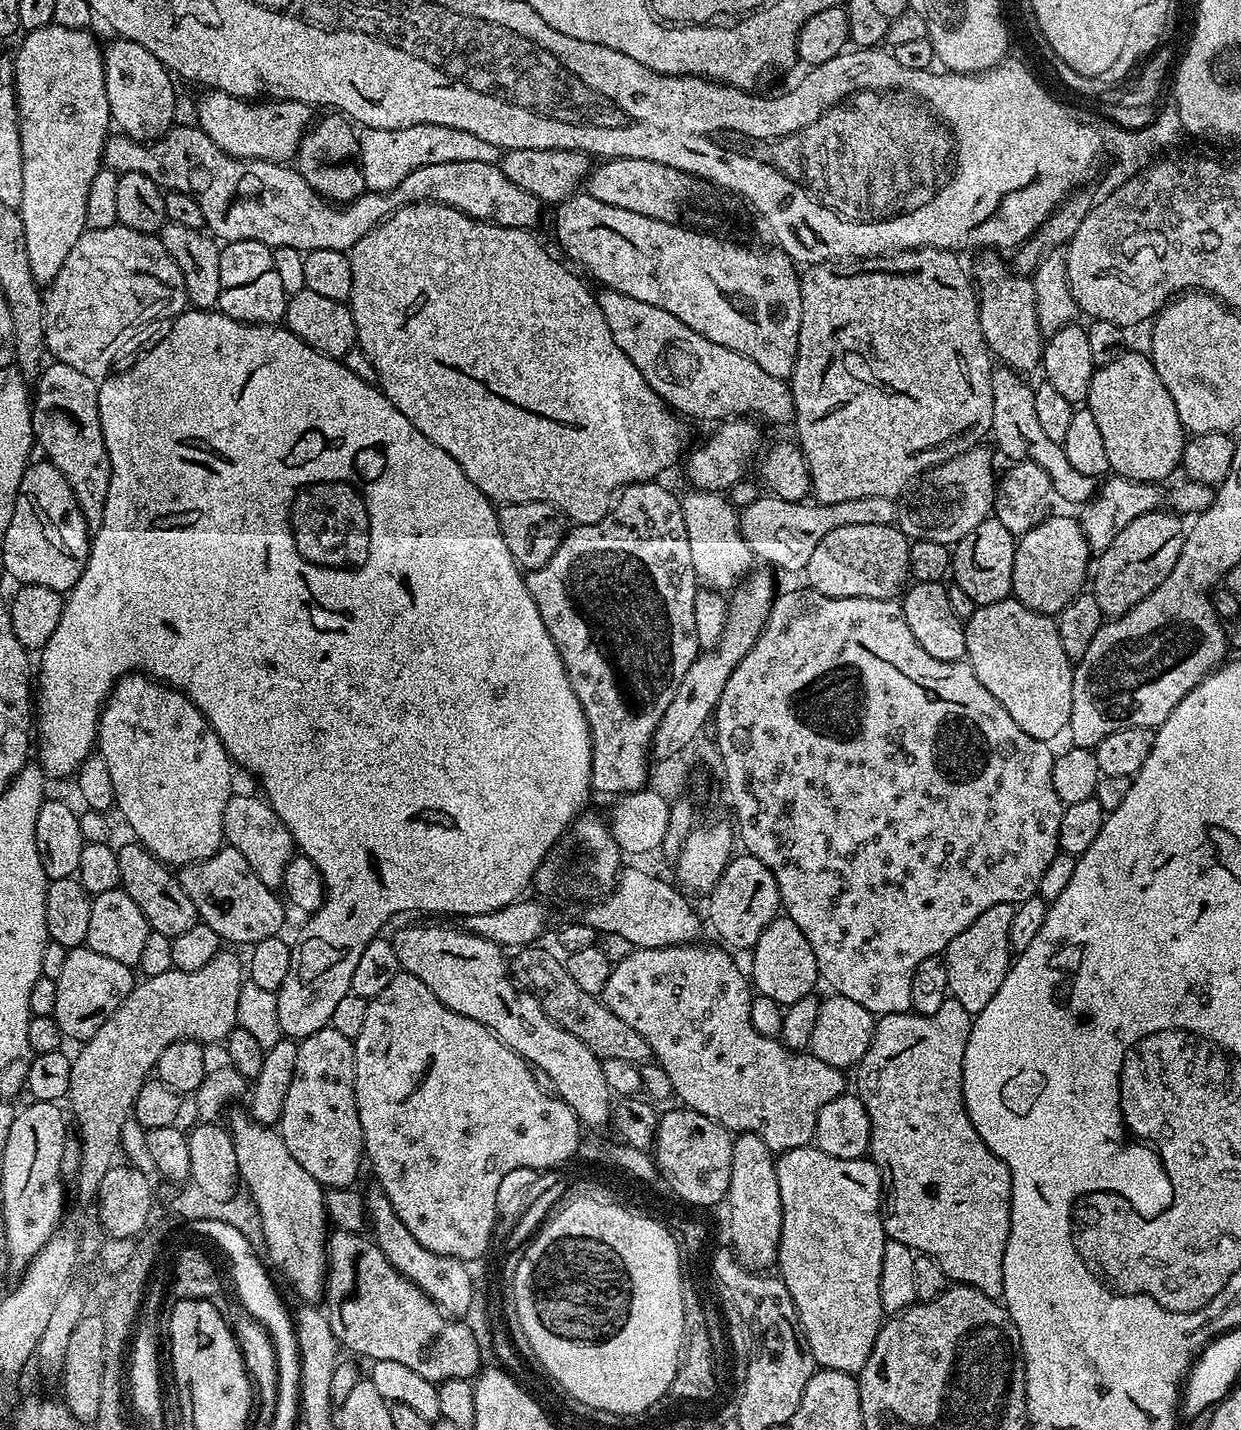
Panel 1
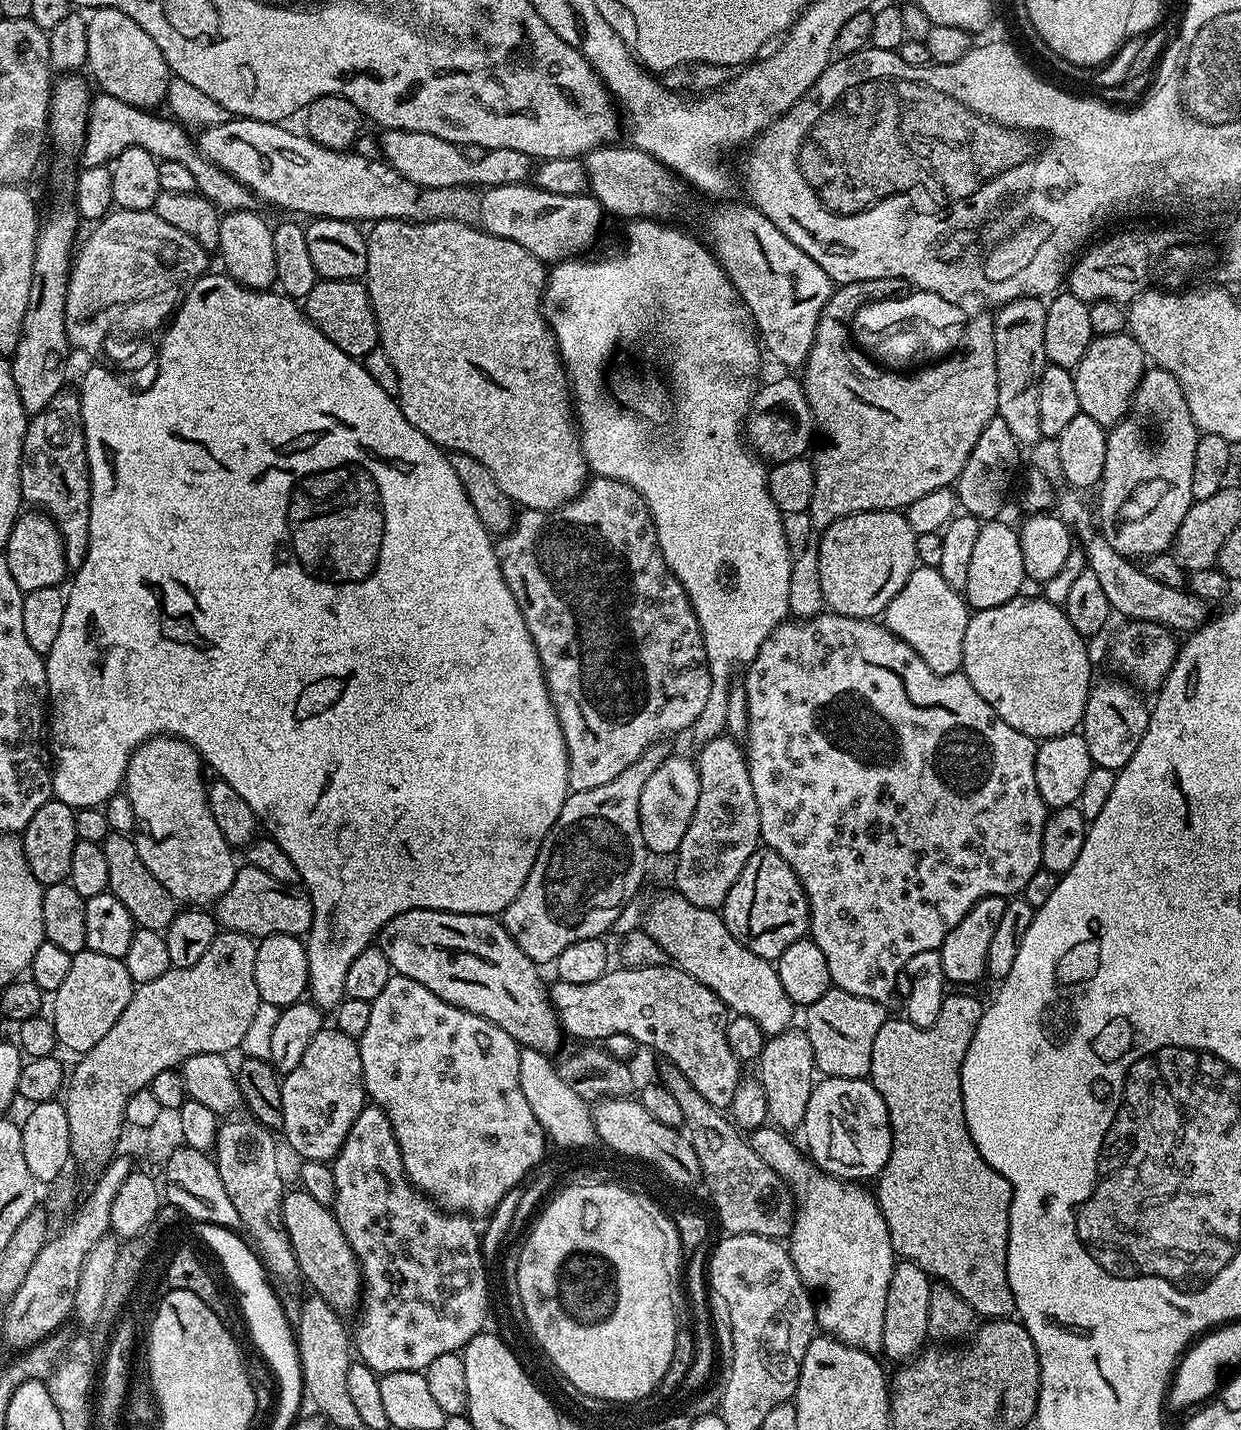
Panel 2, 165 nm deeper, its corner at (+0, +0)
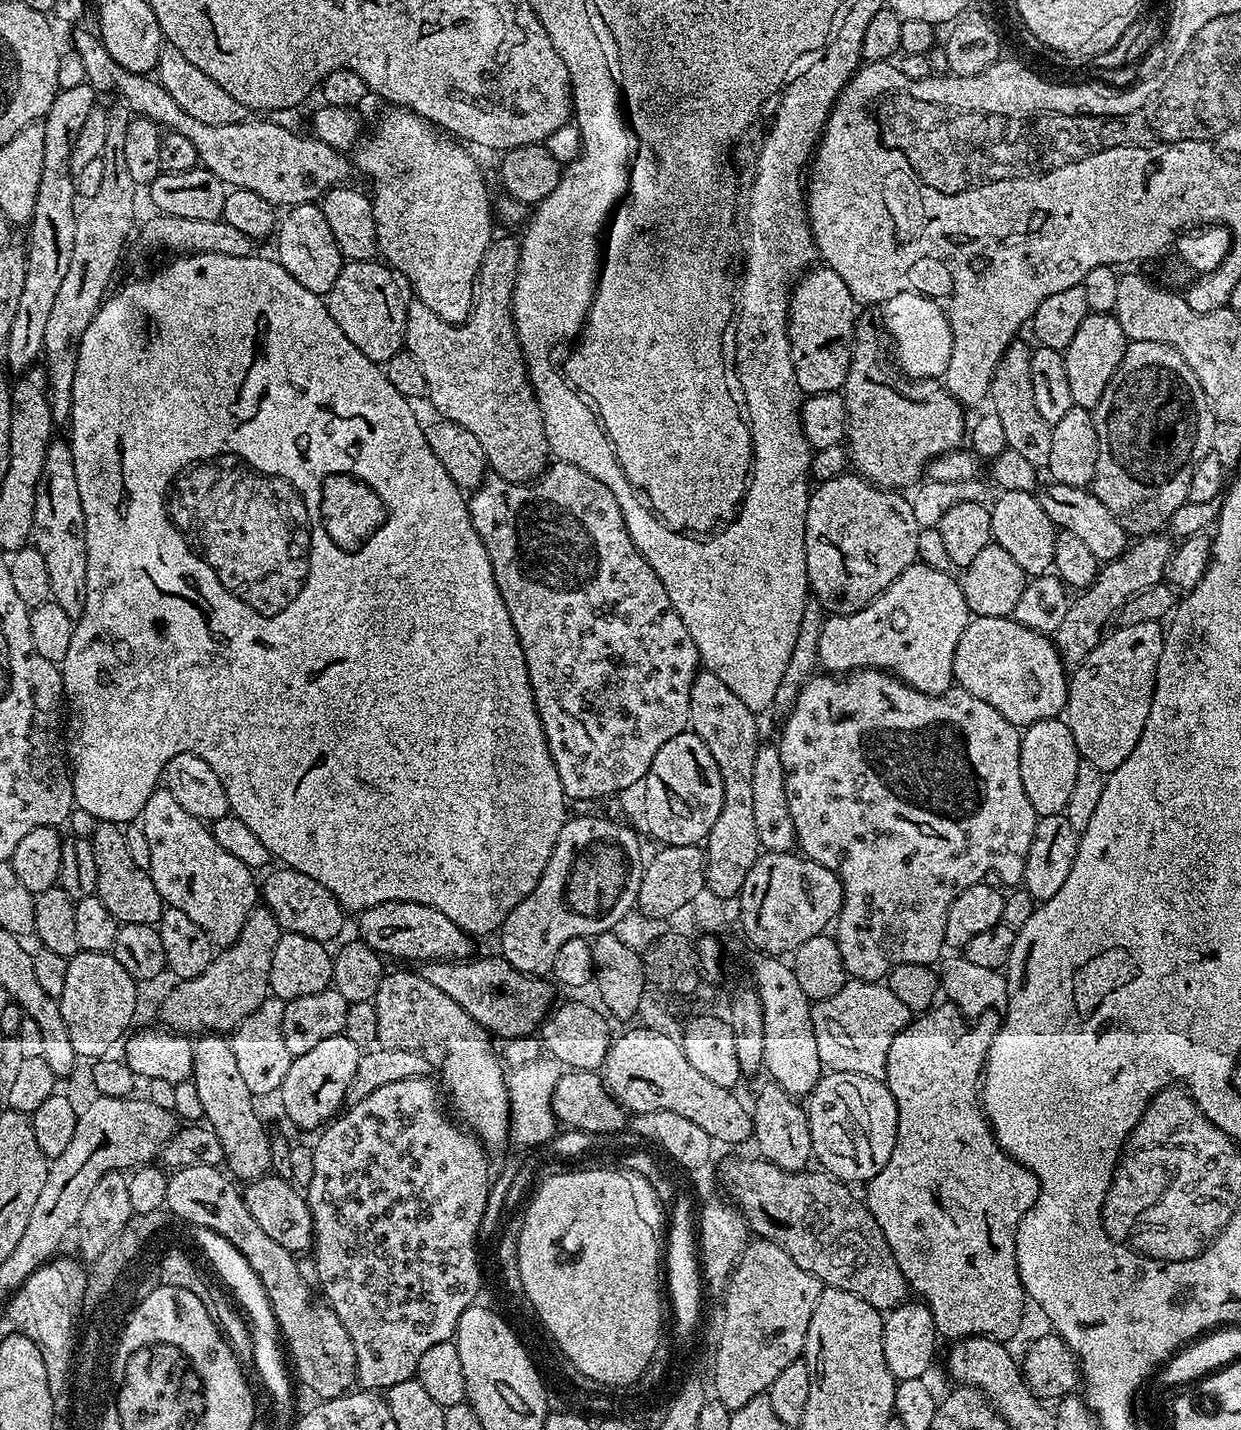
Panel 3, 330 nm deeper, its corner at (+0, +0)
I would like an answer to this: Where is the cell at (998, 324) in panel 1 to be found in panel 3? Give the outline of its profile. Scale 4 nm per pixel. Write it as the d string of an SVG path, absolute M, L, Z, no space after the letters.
M1020 338L1013 340L1012 345L1004 351L998 362L996 372L992 376L990 408L1002 418L1008 447L1018 450L1018 454L1022 454L1026 462L1030 462L1040 470L1050 462L1052 425L1046 422L1046 418L1042 418L1042 414L1038 414L1038 405L1034 403L1034 382L1030 378L1032 348L1024 345L1022 340Z

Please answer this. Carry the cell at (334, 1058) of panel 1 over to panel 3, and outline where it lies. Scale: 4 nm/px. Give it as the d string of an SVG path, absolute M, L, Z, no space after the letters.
M341 1034L324 1039L306 1054L292 1057L286 1082L282 1082L278 1093L289 1122L296 1128L323 1129L345 1107L346 1090L354 1082L361 1055L362 1049Z

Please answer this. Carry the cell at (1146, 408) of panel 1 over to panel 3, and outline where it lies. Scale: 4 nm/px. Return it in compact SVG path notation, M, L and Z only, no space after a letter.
M1107 312L1088 313L1082 326L1078 326L1078 334L1074 334L1070 346L1062 352L1066 378L1070 382L1070 398L1075 407L1095 409L1110 378L1114 378L1129 343L1124 325L1116 321L1115 315Z

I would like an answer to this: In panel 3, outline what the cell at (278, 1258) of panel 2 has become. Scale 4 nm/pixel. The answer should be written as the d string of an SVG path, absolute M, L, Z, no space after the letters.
M204 1034L193 1043L192 1049L194 1058L191 1080L198 1088L199 1101L204 1111L203 1119L214 1130L214 1134L218 1134L218 1142L222 1142L224 1147L227 1171L240 1182L269 1175L272 1166L270 1133L264 1129L256 1113L257 1101L246 1087L242 1073L238 1071L238 1061L234 1058L231 1043L223 1035Z

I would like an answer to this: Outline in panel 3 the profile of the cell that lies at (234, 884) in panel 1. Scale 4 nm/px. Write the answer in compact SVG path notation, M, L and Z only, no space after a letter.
M287 866L277 869L277 872L269 871L269 876L262 880L262 904L276 915L281 929L321 942L336 939L339 941L346 913L344 907L334 898L334 894L330 894L330 890L322 886L322 882L314 882L314 878L298 870Z

